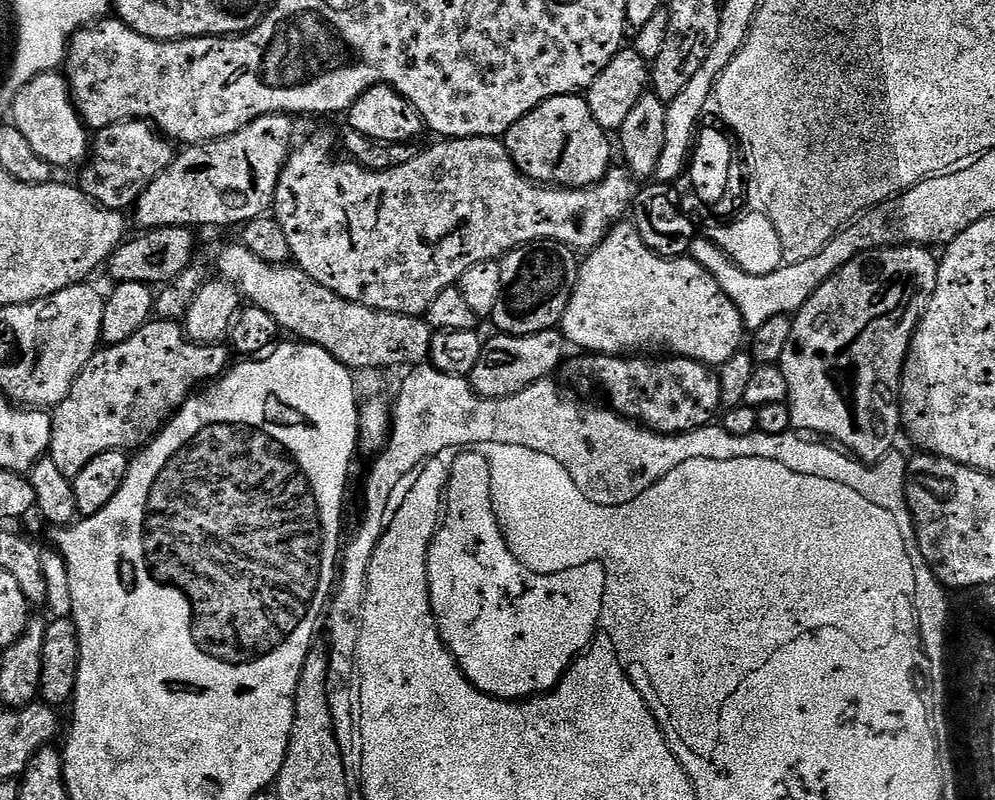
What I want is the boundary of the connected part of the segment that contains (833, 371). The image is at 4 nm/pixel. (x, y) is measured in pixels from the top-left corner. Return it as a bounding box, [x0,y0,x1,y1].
[782,244,940,462]

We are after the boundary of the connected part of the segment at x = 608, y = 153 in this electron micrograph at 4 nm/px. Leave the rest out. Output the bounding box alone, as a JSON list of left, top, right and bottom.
[506,94,614,188]

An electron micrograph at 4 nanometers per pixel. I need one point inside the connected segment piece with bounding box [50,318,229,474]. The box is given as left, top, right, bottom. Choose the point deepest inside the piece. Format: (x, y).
(124, 396)

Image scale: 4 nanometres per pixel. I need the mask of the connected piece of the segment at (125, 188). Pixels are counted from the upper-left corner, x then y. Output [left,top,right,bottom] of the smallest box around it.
[78,121,176,211]

